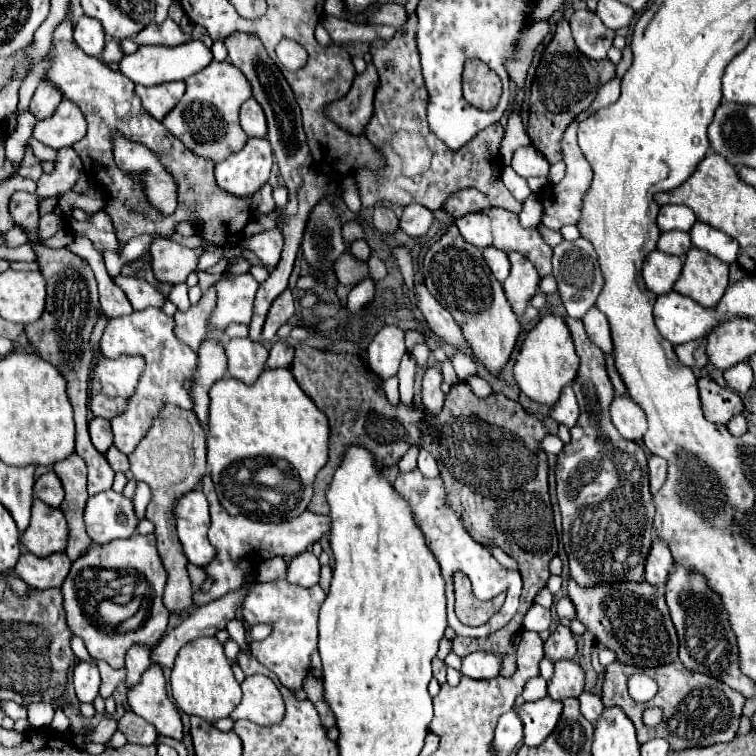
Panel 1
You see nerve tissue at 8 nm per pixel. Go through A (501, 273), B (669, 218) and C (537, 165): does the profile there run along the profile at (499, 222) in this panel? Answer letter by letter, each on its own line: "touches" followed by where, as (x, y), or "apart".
A: touches (499, 249)
B: apart
C: apart

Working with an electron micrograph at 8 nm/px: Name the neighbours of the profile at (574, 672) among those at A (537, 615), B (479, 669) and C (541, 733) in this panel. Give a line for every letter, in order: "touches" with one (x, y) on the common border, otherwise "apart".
A: apart
B: apart
C: touches (554, 698)

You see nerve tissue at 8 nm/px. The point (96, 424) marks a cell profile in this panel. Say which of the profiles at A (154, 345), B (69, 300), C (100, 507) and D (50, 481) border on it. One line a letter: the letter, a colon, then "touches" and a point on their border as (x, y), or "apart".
A: touches (112, 433)
B: touches (91, 441)
C: apart
D: apart

